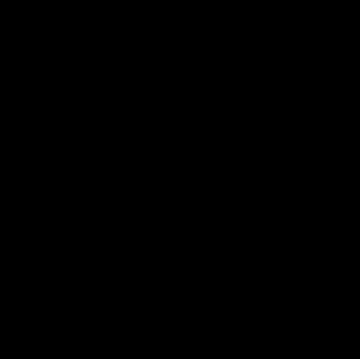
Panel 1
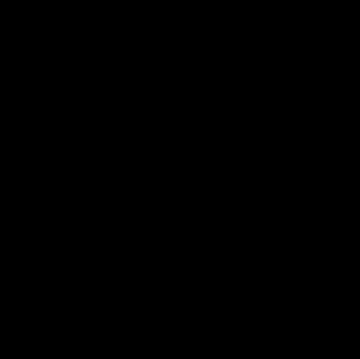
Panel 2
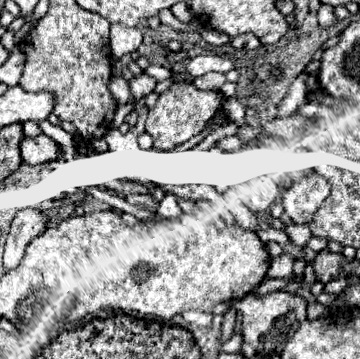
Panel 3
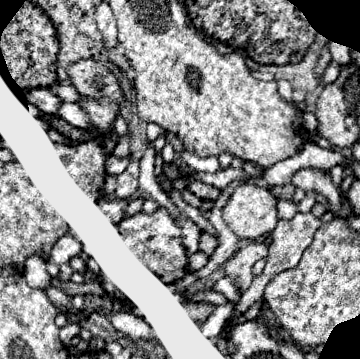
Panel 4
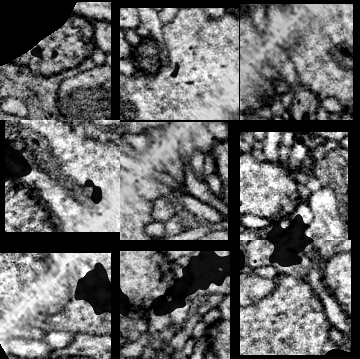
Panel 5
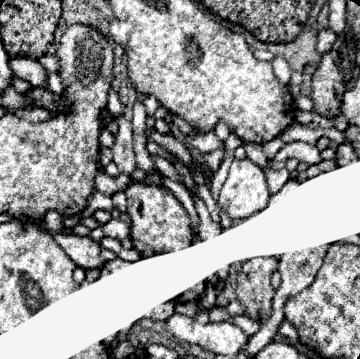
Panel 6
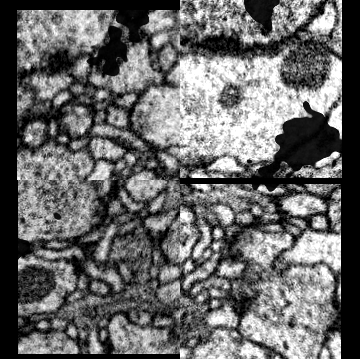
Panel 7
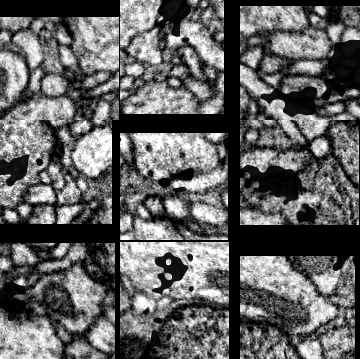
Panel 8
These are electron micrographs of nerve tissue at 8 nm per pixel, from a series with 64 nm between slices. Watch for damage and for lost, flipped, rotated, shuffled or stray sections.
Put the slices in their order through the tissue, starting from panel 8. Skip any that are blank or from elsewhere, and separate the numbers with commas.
8, 7, 3, 4, 6, 5

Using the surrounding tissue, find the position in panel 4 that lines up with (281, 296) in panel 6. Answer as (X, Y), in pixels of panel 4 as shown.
(264, 274)

